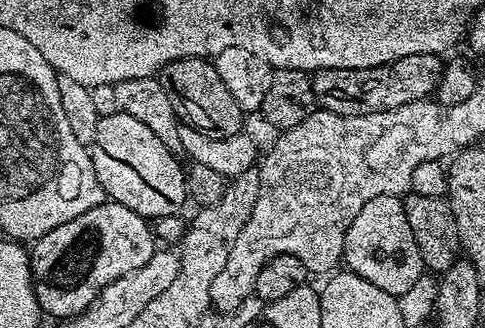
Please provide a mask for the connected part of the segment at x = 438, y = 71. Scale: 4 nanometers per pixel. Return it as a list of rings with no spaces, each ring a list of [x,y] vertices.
[[[411,55],[393,63],[370,69],[322,69],[311,72],[314,97],[323,110],[339,115],[365,115],[398,109],[398,105],[410,105],[410,101],[426,99],[436,94],[436,87],[443,76],[445,60],[439,55]]]

